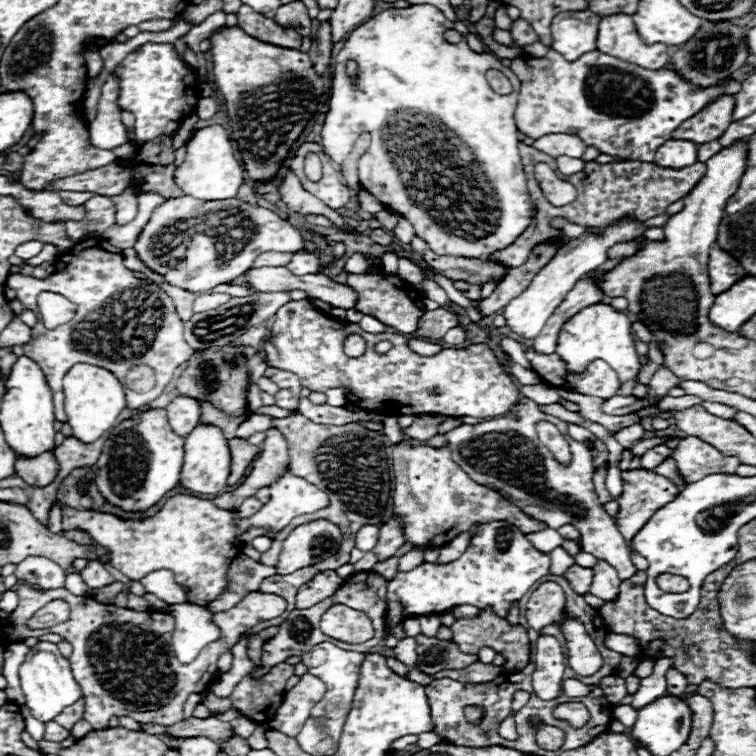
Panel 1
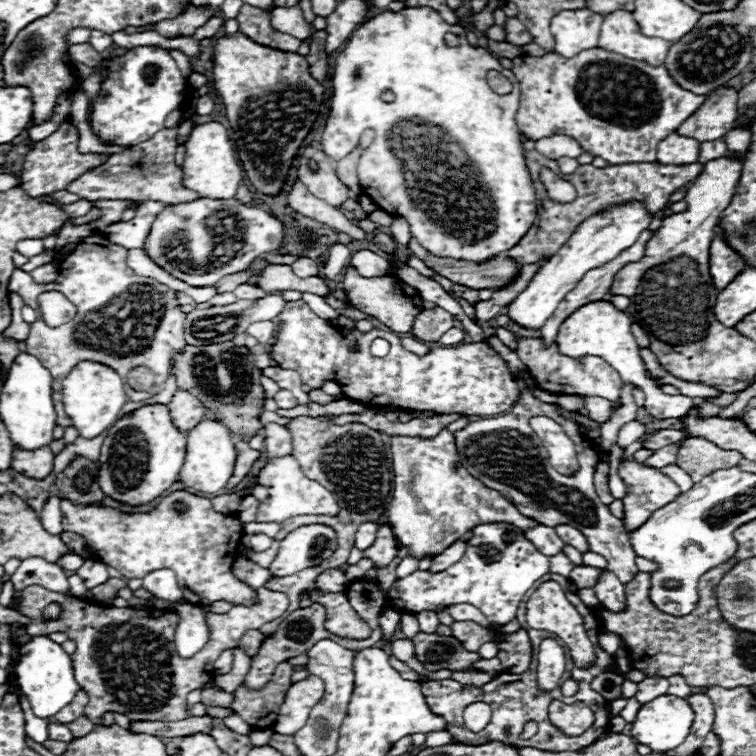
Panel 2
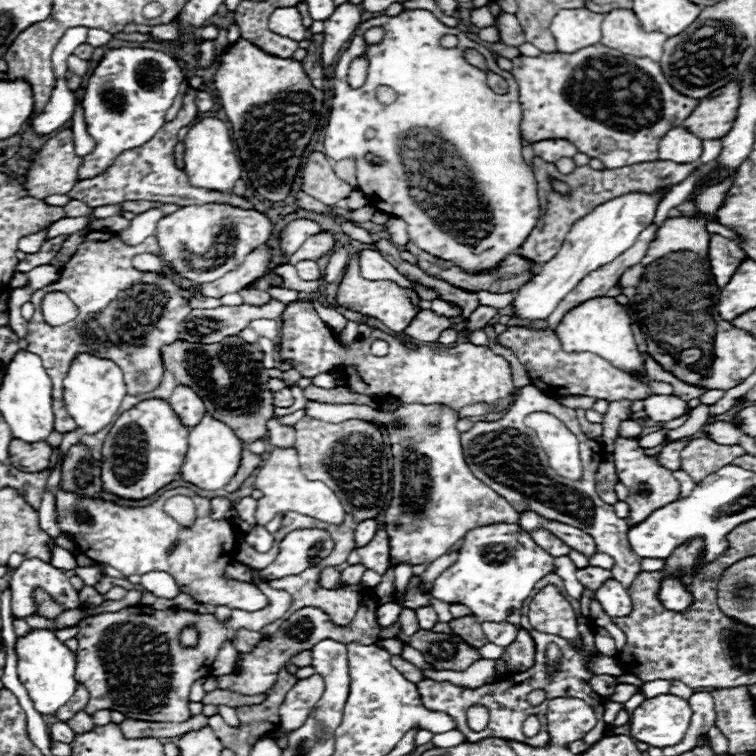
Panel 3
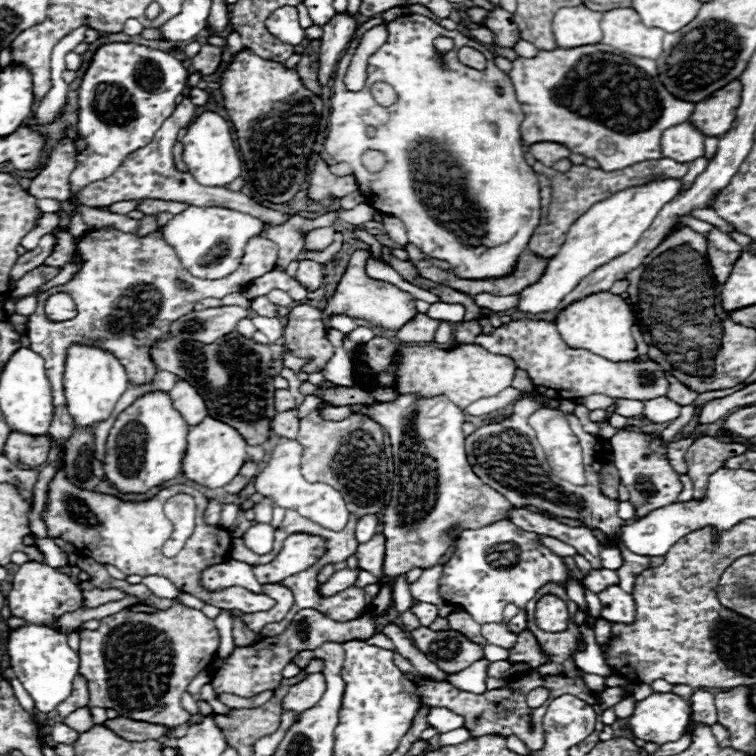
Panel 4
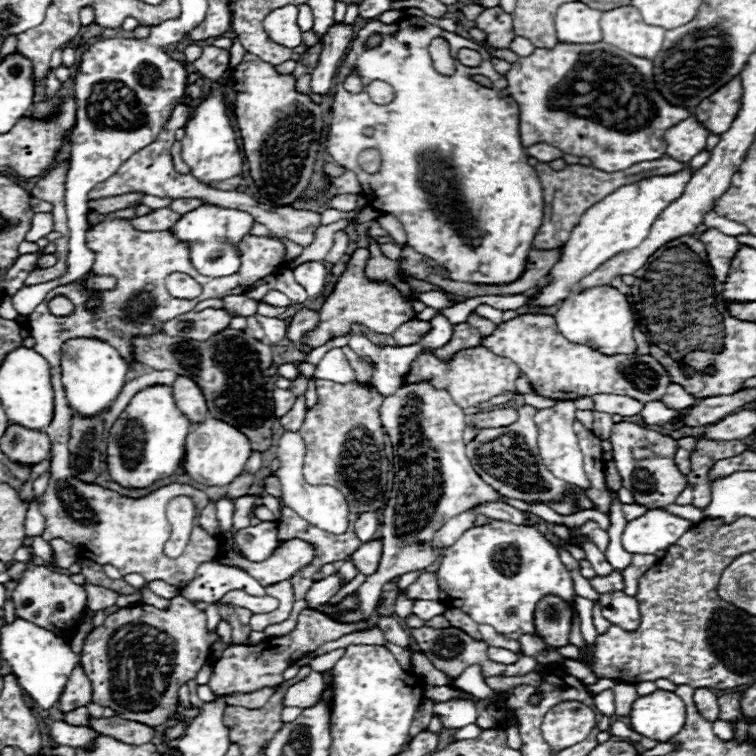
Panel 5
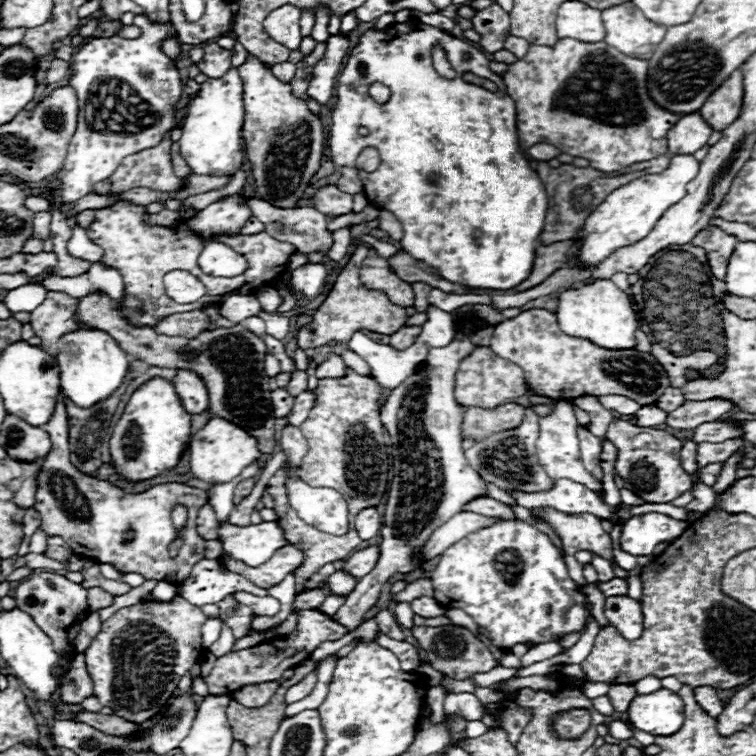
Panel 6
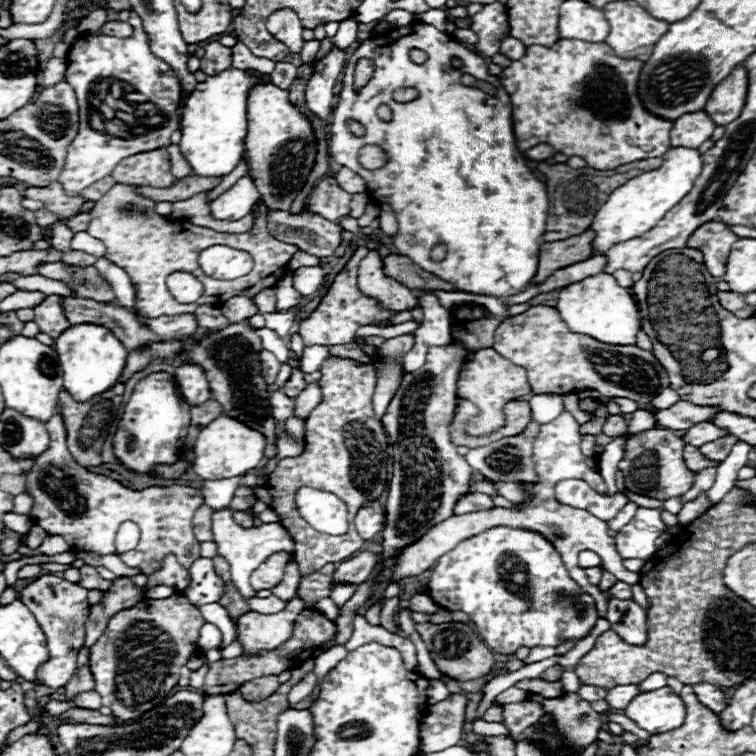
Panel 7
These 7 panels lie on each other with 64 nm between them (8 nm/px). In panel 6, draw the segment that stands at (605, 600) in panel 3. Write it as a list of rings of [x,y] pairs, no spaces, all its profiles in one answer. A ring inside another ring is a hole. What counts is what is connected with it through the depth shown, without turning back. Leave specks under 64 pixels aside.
[[[628,596],[606,598],[604,616],[628,640],[634,640],[642,634],[642,606],[634,598]]]

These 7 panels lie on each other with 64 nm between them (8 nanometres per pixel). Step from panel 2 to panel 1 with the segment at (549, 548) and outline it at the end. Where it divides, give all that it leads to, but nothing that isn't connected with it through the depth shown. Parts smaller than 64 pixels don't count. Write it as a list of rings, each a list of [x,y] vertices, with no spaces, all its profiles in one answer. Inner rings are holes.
[[[552,528],[548,530],[542,530],[538,534],[528,534],[528,540],[538,548],[538,550],[544,550],[544,552],[552,552],[556,546],[560,546],[564,540],[560,538],[560,534]]]

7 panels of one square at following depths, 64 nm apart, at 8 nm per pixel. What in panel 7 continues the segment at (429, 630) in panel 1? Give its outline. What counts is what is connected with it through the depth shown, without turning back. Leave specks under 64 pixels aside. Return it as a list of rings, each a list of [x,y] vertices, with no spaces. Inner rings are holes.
[[[412,594],[408,600],[408,608],[422,614],[436,614],[440,610],[440,606],[426,594]]]

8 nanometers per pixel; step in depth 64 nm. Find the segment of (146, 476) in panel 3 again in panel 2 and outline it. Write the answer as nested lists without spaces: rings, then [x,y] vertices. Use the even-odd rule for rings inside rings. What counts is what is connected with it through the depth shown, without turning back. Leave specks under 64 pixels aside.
[[[152,404],[120,418],[102,444],[98,460],[98,484],[106,496],[126,506],[142,506],[156,500],[178,482],[186,456],[186,434],[170,422],[168,406]]]

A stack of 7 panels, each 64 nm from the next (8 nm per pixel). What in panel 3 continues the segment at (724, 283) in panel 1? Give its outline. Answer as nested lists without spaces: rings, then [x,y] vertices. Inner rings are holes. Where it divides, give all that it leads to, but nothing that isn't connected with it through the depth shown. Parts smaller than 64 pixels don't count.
[[[720,234],[710,236],[710,248],[708,248],[708,258],[710,258],[710,270],[716,280],[716,286],[722,288],[730,282],[738,266],[742,264],[744,250],[734,240],[728,240]]]

